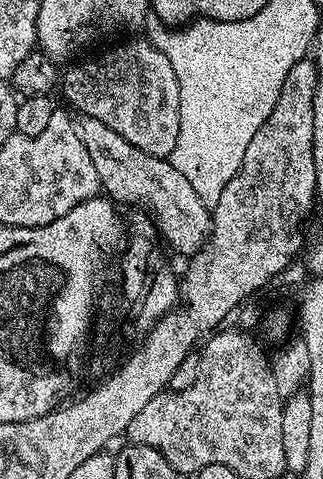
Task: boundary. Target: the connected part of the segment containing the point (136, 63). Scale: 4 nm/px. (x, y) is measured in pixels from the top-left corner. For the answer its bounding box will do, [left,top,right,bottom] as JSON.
[61,38,179,158]

